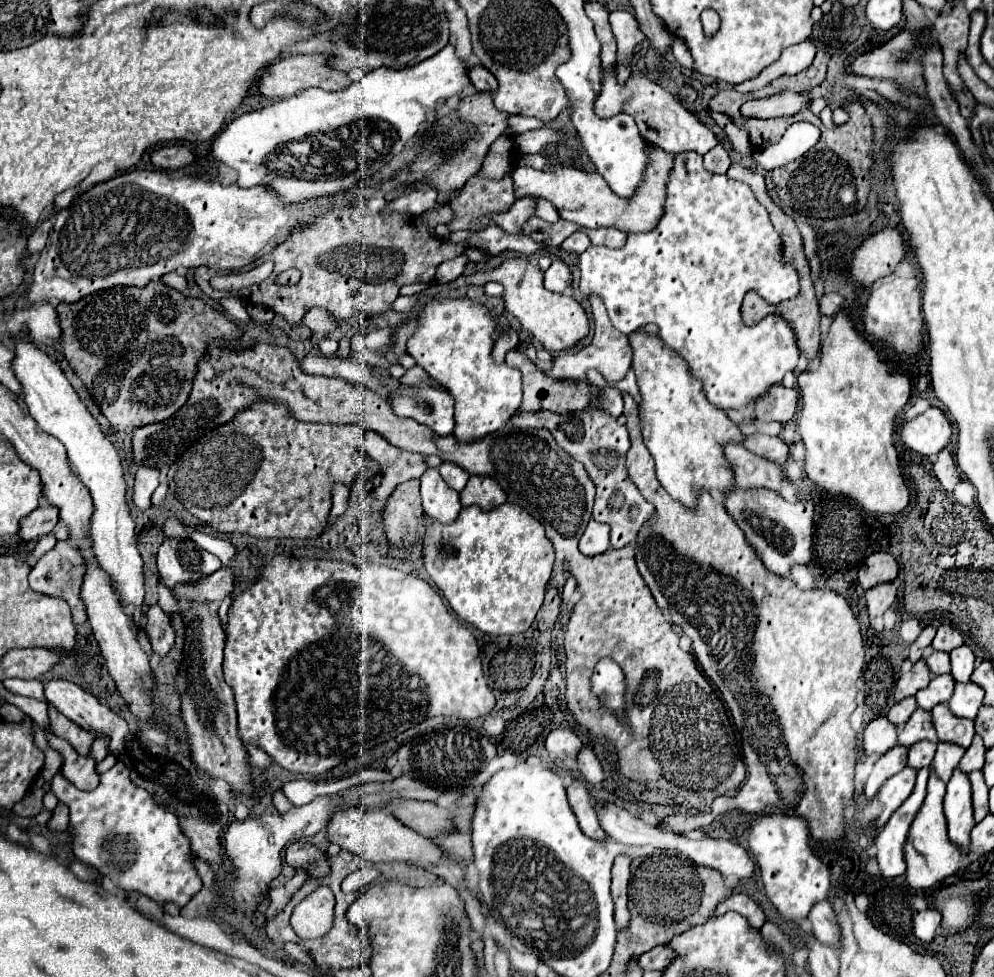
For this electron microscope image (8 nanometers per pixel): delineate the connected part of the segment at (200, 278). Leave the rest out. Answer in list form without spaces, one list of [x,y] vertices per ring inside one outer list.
[[[198,267],[198,269],[194,271],[194,281],[196,281],[196,285],[198,285],[210,299],[220,299],[220,297],[222,297],[222,291],[216,291],[216,289],[210,287],[210,279],[217,273],[217,271],[208,269],[208,267]]]

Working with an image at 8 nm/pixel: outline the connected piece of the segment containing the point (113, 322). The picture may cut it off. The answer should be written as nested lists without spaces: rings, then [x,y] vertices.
[[[152,279],[152,283],[142,289],[114,287],[92,293],[86,299],[80,299],[80,303],[60,303],[58,319],[64,331],[64,355],[70,367],[82,379],[104,417],[118,431],[132,431],[172,417],[190,395],[196,363],[206,351],[206,339],[234,339],[242,335],[240,327],[222,313],[200,299],[184,297],[160,279]]]

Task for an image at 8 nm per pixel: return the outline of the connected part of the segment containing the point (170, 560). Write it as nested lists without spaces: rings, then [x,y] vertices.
[[[166,539],[158,551],[158,579],[170,591],[174,591],[176,583],[198,583],[200,577],[212,575],[220,567],[222,563],[218,557],[198,549],[190,541]]]

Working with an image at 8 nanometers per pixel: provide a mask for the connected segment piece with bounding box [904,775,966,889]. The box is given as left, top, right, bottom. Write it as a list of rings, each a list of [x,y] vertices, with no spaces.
[[[930,775],[928,795],[926,795],[918,815],[912,821],[910,831],[908,831],[908,841],[904,843],[906,881],[912,889],[930,889],[934,883],[956,873],[956,869],[960,869],[962,861],[966,859],[966,855],[962,855],[958,847],[952,847],[952,841],[946,835],[946,817],[942,811],[944,793],[946,793],[946,785],[940,783],[940,779],[936,779],[934,775]]]

